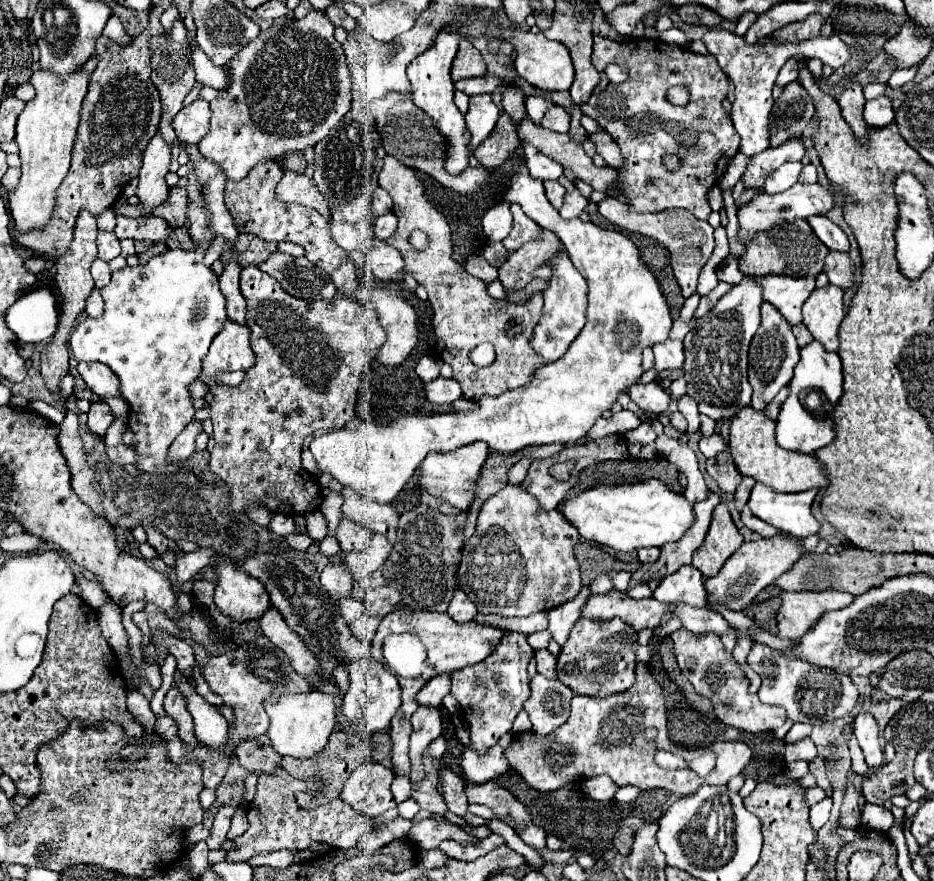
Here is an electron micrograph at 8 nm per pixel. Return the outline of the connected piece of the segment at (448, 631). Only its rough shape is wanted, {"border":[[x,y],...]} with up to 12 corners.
{"border":[[392,612],[376,642],[414,634],[422,658],[392,668],[410,718],[440,672],[482,662],[502,630],[448,614]]}

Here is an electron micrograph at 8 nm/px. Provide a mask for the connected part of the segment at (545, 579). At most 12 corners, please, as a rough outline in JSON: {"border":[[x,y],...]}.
{"border":[[522,484],[480,510],[460,590],[480,614],[574,600],[578,532]]}

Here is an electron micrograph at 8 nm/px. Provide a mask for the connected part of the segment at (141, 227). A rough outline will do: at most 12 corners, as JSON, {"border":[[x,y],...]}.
{"border":[[118,216],[118,240],[160,242],[170,236],[164,218]]}

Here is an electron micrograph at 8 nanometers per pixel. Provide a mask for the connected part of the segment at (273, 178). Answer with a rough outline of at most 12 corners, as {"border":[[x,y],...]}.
{"border":[[282,166],[226,182],[238,232],[302,244],[332,274],[350,254],[320,212],[276,198]]}

